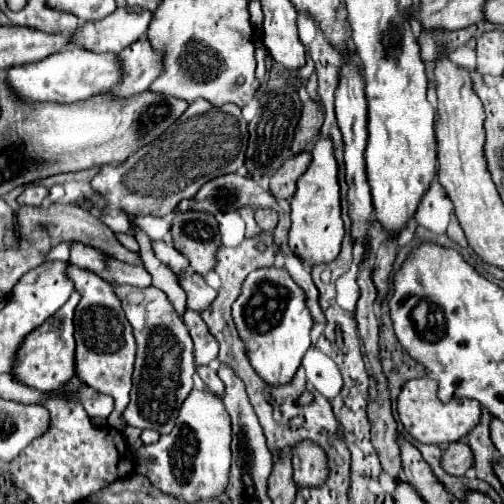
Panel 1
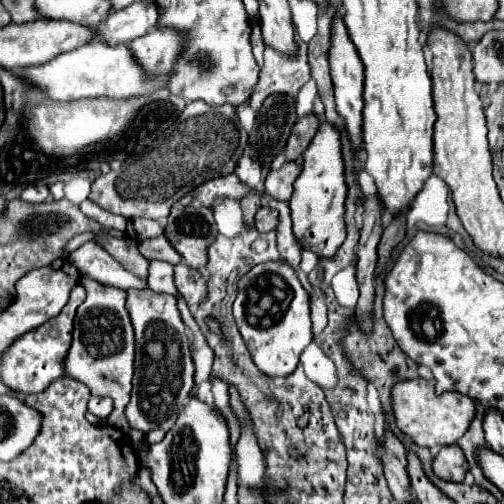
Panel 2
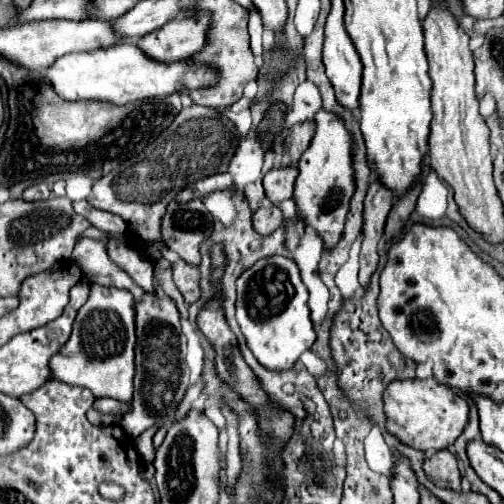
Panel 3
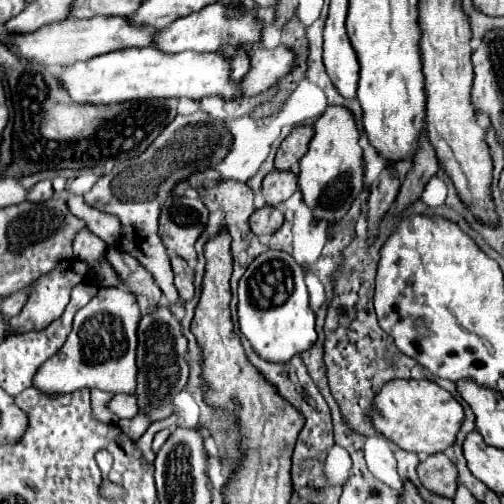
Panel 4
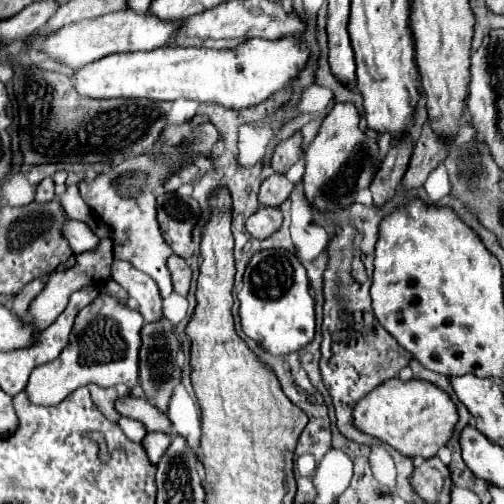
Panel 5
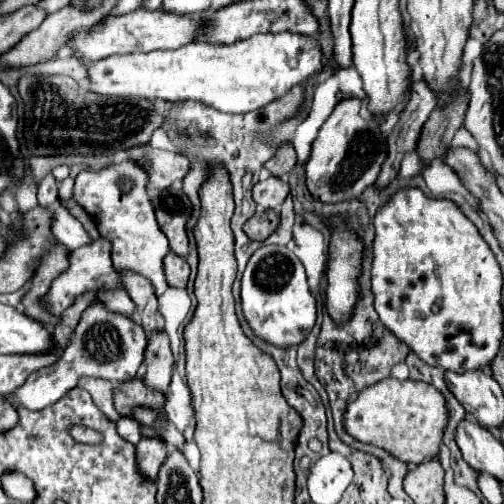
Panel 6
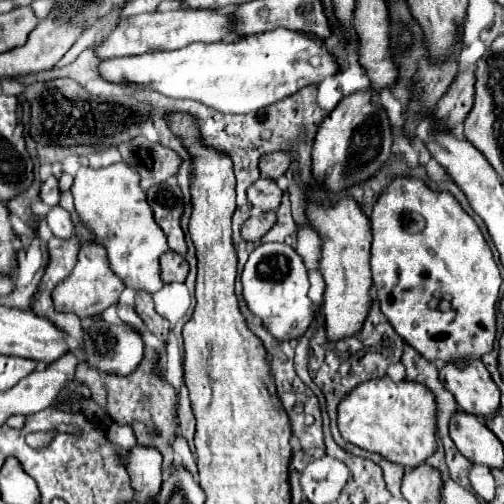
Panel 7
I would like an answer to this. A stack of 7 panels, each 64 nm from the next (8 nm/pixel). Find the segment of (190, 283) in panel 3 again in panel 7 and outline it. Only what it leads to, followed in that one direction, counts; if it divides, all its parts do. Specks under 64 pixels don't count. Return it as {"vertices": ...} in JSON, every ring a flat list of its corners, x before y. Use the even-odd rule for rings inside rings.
{"vertices":[[168,250,160,256,160,276,164,282,184,282,188,276,188,262,184,256]]}

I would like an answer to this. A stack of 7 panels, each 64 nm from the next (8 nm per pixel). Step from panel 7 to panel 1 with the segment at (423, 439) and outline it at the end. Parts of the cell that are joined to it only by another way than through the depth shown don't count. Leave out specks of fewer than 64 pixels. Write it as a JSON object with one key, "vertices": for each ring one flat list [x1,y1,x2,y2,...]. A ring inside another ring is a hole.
{"vertices":[[416,378,400,388,398,396,398,418,404,424,406,432,422,444,446,444,458,442,464,438,480,420,480,404,476,400,460,400,452,398,442,402,438,396,438,384,434,378]]}

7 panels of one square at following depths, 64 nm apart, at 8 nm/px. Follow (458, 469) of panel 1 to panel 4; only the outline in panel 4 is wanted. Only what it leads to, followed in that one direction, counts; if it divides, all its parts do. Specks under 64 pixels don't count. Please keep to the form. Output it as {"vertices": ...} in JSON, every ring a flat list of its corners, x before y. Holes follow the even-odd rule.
{"vertices":[[432,454,422,460,418,466,418,478,426,490,444,498,452,498,458,486,456,466,444,454]]}

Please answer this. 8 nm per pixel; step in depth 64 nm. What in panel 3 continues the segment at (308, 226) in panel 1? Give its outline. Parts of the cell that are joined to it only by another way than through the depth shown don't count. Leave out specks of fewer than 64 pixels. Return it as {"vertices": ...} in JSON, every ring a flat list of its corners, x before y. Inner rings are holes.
{"vertices":[[320,110,316,114,316,134,312,144,298,162,300,174,296,178,294,200,298,204,298,216,306,222,306,226,314,228,324,238,326,248,332,248,340,240,344,220,350,210,350,200,356,190,352,150,354,140,344,120,334,112]]}

